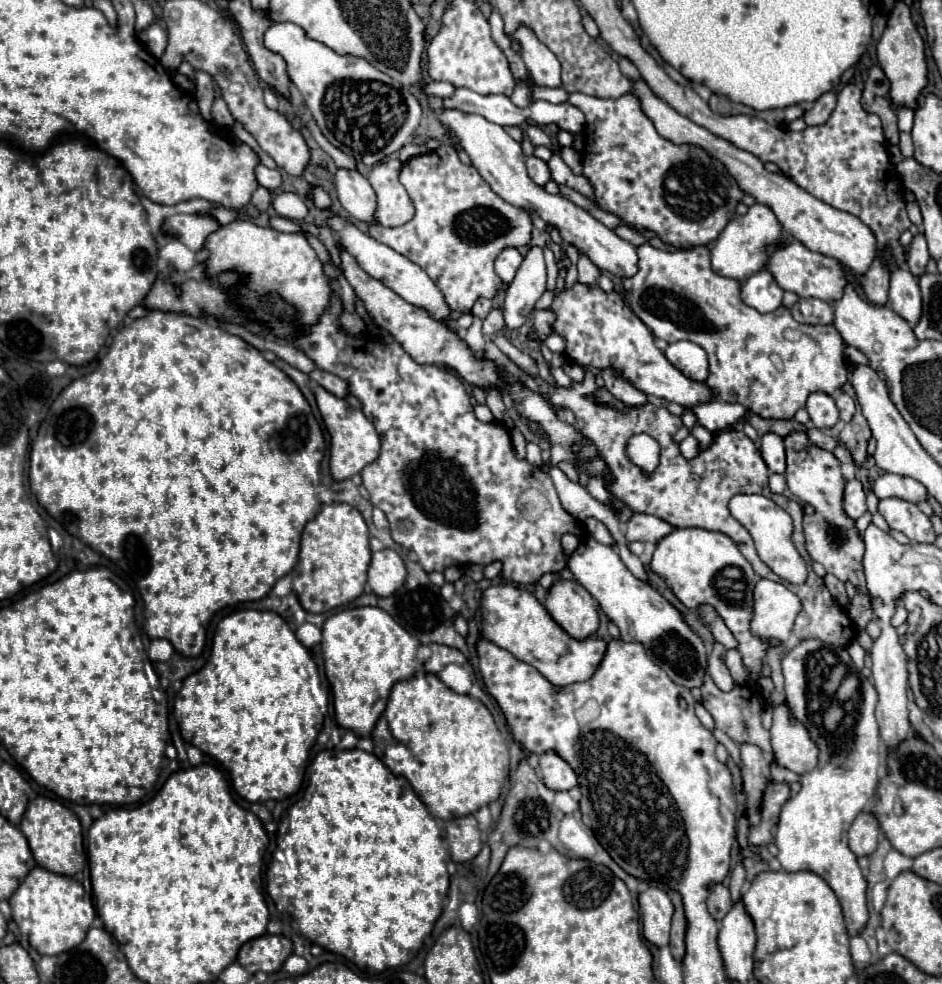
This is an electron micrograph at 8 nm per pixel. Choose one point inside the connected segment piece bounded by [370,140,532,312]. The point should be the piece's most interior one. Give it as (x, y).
(460, 226)

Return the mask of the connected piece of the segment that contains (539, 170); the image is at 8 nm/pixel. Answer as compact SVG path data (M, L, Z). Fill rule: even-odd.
M528 156L528 158L526 158L526 168L528 168L530 178L532 178L536 184L544 186L544 184L550 180L550 170L548 170L548 164L546 164L544 160L540 160L540 158L536 158L536 156Z

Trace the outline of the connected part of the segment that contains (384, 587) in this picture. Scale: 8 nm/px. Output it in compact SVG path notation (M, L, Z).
M380 550L372 554L368 568L368 584L376 596L392 596L406 578L404 560L394 550Z

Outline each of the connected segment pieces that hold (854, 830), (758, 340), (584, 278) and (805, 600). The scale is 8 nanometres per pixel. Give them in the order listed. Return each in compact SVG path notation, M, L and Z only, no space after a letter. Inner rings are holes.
M868 812L856 816L848 830L848 846L856 858L870 856L878 844L878 822Z
M648 242L636 248L638 252L638 272L632 278L622 278L626 290L624 302L630 310L654 332L656 338L666 342L690 340L702 346L708 354L710 376L706 384L712 388L714 396L724 402L738 402L744 408L764 416L764 418L794 418L796 410L806 404L810 392L832 394L848 378L844 340L834 326L808 326L792 318L790 310L780 306L774 312L760 314L758 310L746 306L740 298L742 282L724 278L712 270L710 250L706 246L696 246L692 250L664 252ZM790 330L798 330L798 340L790 340Z
M580 256L578 258L578 282L586 286L594 286L598 284L598 278L600 278L600 270L586 256Z
M808 568L808 578L804 584L792 584L792 592L800 596L802 600L802 612L798 614L796 618L796 624L794 624L794 634L798 640L808 640L808 638L818 638L830 646L836 646L836 648L846 648L854 638L856 638L856 632L854 632L854 622L850 620L850 616L846 614L846 610L832 598L830 590L826 588L824 580L814 574L812 568Z

